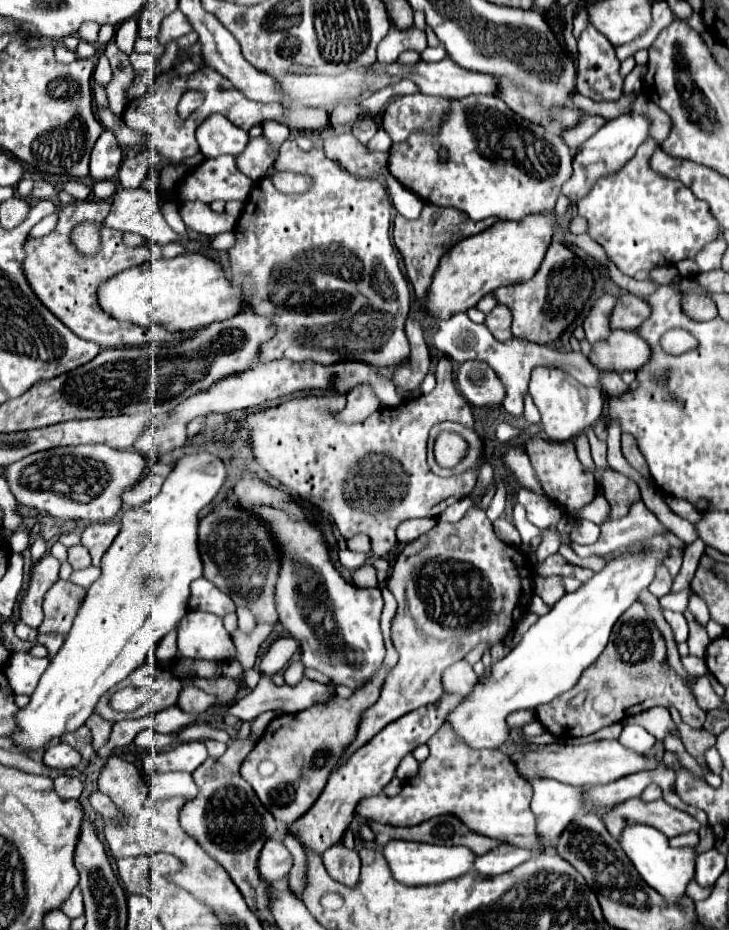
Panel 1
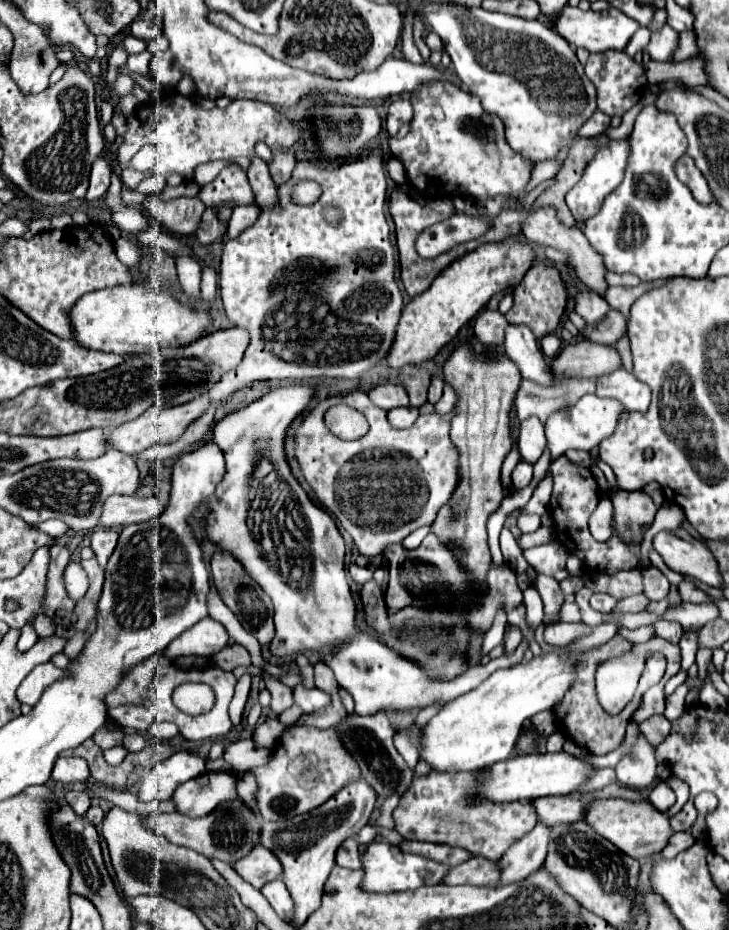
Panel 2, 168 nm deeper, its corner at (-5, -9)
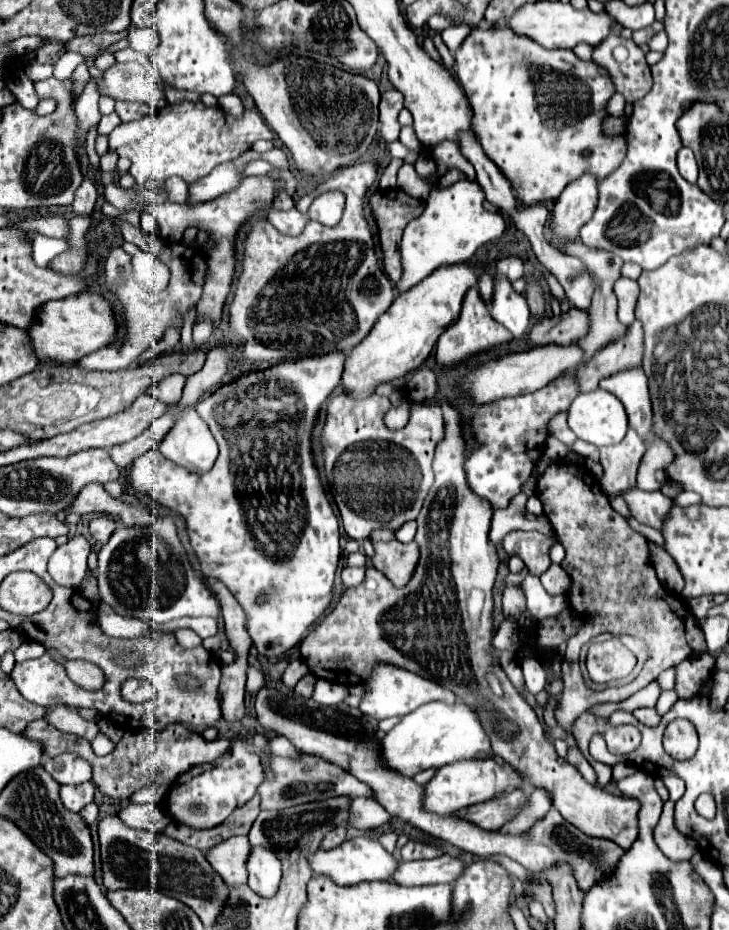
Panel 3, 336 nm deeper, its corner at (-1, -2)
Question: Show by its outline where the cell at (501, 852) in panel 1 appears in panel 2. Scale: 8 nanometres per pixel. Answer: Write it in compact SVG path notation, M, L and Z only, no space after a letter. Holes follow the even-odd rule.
M472 857L466 863L450 867L446 885L498 885L498 867L484 857Z

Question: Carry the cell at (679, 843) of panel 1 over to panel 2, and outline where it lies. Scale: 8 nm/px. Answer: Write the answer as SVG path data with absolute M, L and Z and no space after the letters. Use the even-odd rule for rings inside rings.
M682 831L682 833L674 833L666 845L666 849L662 849L662 857L666 859L674 859L678 853L690 849L696 843L696 839L692 837L690 831Z

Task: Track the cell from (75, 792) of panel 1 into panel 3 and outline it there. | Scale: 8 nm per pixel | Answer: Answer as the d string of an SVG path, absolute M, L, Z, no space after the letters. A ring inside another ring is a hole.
M84 782L84 784L66 784L60 788L60 798L64 806L72 812L80 812L86 804L94 800L94 784Z

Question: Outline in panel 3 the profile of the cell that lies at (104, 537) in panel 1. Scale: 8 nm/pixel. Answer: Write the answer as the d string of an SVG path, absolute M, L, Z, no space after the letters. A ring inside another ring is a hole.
M98 516L98 518L90 520L90 536L96 542L106 544L108 538L110 538L110 534L116 530L116 526L118 526L118 522L114 518L110 518L110 516Z

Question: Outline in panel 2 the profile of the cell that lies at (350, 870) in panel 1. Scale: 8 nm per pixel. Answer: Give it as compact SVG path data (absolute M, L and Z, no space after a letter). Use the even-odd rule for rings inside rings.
M354 837L346 839L342 843L342 849L338 849L336 865L346 869L360 869L360 851L358 851L358 841Z

